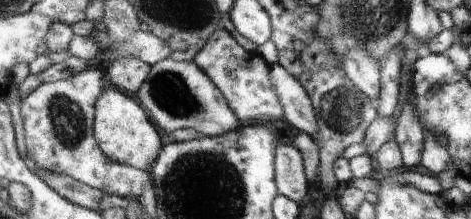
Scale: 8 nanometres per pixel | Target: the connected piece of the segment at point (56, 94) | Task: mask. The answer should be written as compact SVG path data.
M87 68L73 78L45 83L22 99L22 115L27 130L28 154L40 168L68 174L71 182L98 188L104 195L138 200L144 186L153 187L150 173L110 159L103 154L93 134L95 102L101 96L103 76L99 69Z

